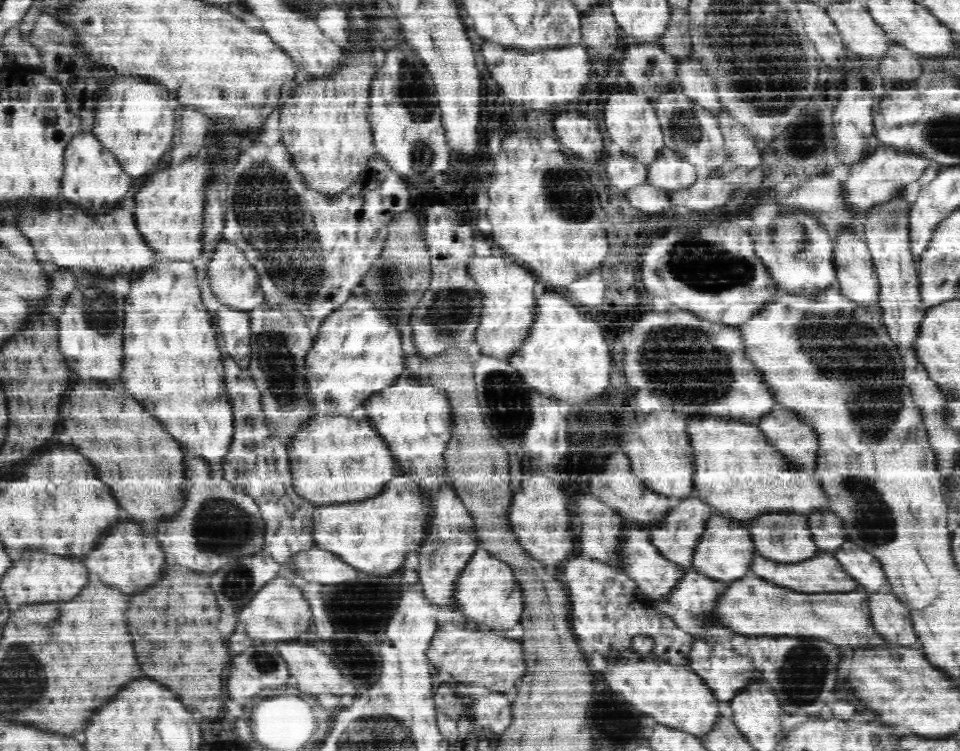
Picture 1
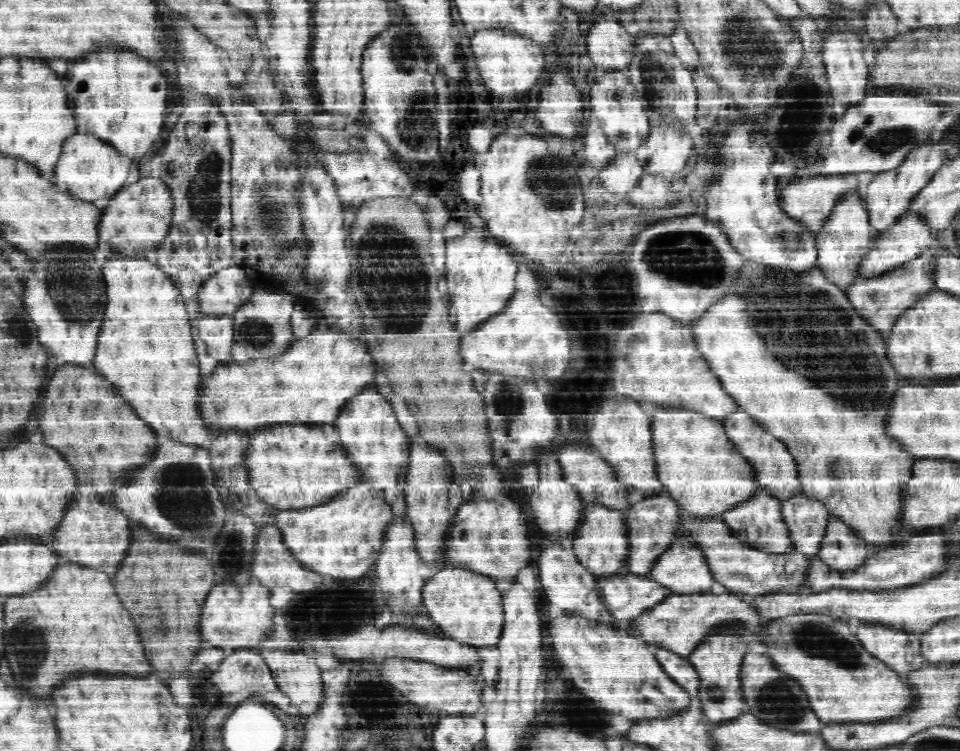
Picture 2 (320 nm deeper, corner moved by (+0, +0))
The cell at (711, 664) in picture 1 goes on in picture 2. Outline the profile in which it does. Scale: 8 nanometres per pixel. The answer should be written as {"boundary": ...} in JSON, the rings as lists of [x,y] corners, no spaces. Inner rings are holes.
{"boundary":[[[659,647],[656,652],[664,671],[678,683],[688,690],[692,697],[699,696],[701,677],[699,670],[691,663],[688,656],[682,656],[670,648]]]}

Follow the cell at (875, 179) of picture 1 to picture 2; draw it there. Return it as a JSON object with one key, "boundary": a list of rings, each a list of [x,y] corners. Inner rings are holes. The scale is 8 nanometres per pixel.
{"boundary":[[[844,172],[840,176],[816,176],[810,180],[797,181],[796,184],[792,183],[792,186],[784,188],[781,201],[783,208],[794,218],[794,222],[802,222],[809,230],[816,233],[826,224],[835,208],[844,204],[844,200],[858,194],[858,190],[860,190],[859,172]]]}

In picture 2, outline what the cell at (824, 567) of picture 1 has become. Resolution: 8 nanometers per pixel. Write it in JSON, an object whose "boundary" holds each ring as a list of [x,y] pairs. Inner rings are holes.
{"boundary":[[[703,518],[683,520],[682,536],[694,537],[696,541],[703,542],[707,550],[708,561],[711,562],[711,571],[715,573],[716,580],[725,585],[727,591],[748,595],[786,594],[795,595],[800,592],[812,592],[810,587],[811,572],[814,571],[812,556],[802,552],[776,555],[760,552],[760,549],[744,544],[726,525],[723,518]]]}

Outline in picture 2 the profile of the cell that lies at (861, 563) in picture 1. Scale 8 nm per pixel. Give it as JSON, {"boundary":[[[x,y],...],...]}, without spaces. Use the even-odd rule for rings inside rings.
{"boundary":[[[832,517],[829,522],[828,532],[820,550],[821,562],[844,574],[859,570],[872,554],[868,552],[864,540],[860,540],[855,532],[840,520]]]}

